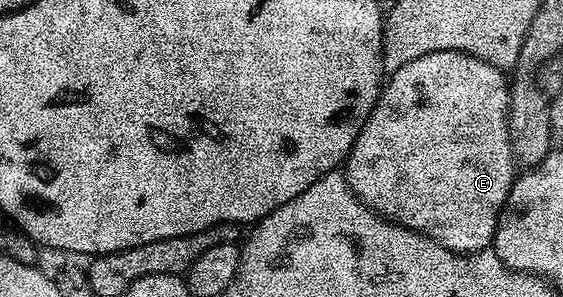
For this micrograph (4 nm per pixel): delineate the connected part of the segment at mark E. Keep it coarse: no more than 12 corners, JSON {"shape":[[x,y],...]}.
{"shape":[[401,64],[344,173],[367,206],[485,251],[514,188],[507,72]]}

